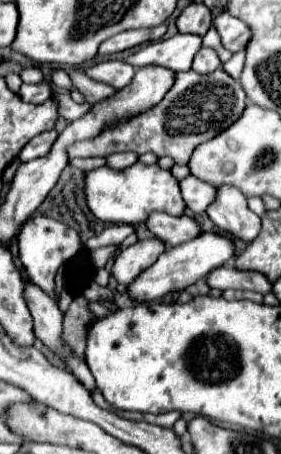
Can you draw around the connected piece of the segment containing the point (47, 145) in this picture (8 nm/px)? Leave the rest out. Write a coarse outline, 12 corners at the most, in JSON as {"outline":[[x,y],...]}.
{"outline":[[56,130],[34,136],[18,154],[20,162],[46,156]]}

